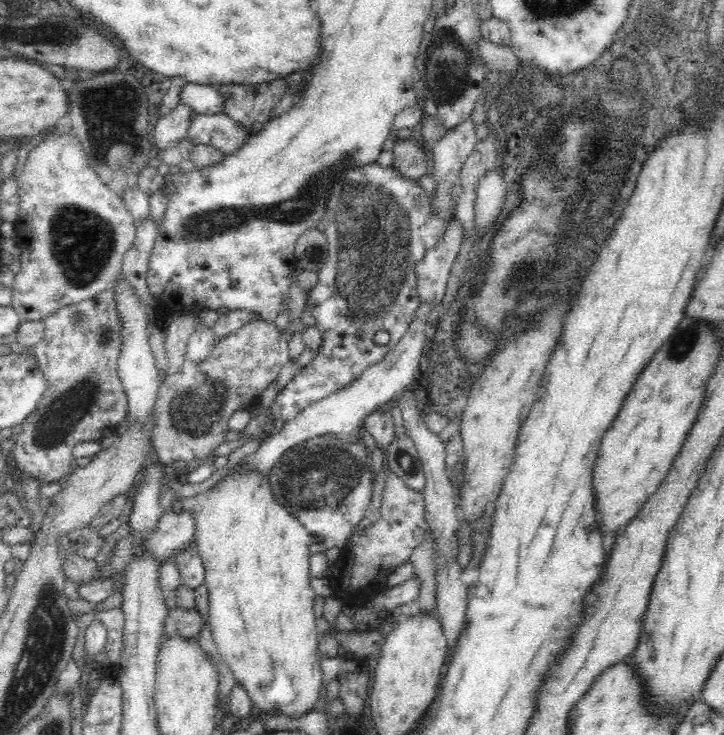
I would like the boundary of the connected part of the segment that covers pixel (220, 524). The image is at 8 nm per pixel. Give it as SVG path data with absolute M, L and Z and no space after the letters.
M241 464L230 470L225 478L222 478L211 489L206 490L194 497L186 497L178 501L183 508L189 510L193 514L195 520L195 533L193 540L197 544L197 549L200 553L205 568L205 581L209 594L209 610L208 619L211 628L213 640L217 645L217 651L221 654L223 664L234 675L236 682L240 683L250 699L252 704L260 708L262 713L268 710L279 710L284 717L301 717L308 711L312 711L315 702L318 700L320 688L322 686L322 668L320 667L320 658L322 657L318 650L318 634L316 633L316 616L313 610L315 599L318 597L312 587L310 587L309 566L310 566L310 549L308 549L310 541L310 533L302 526L300 521L297 521L292 514L288 513L276 499L272 493L272 487L269 484L267 473L259 474L254 470L245 470L241 468Z

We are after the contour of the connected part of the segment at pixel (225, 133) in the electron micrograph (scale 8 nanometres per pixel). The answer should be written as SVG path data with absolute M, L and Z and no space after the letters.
M192 113L187 138L194 143L212 145L228 154L238 150L248 139L250 133L242 129L227 114Z

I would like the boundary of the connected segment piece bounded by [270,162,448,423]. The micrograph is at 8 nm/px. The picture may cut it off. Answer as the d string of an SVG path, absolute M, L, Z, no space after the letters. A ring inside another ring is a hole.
M378 163L356 166L340 172L332 182L326 202L324 218L317 228L328 241L328 258L317 272L317 283L307 293L306 309L315 318L323 342L314 360L299 371L288 386L278 394L270 412L275 418L288 422L308 406L318 403L330 394L346 389L364 370L380 363L408 332L414 313L420 302L416 291L416 262L425 252L434 248L442 238L448 222L438 217L424 189L412 179L404 178L394 167L382 167ZM378 331L390 333L390 342L378 345L374 337Z

